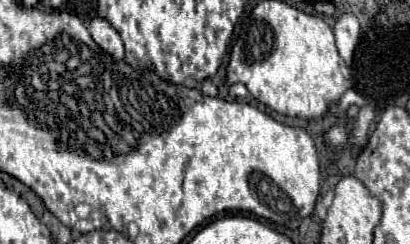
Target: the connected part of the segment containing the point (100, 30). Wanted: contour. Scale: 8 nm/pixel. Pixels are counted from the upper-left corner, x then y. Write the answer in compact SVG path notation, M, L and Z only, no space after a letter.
M93 18L89 32L91 32L93 40L105 52L111 52L111 56L115 56L117 60L123 60L123 40L121 40L119 32L105 18Z

